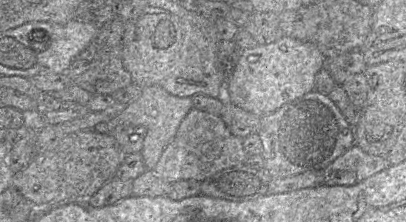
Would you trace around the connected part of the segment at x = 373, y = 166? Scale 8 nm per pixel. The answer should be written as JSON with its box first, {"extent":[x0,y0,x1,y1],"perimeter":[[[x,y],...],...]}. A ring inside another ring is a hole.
{"extent":[323,146,388,186],"perimeter":[[[353,146],[323,170],[324,185],[353,186],[388,168],[385,155],[371,155]]]}

